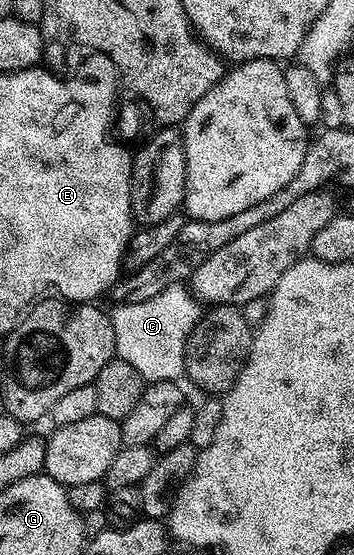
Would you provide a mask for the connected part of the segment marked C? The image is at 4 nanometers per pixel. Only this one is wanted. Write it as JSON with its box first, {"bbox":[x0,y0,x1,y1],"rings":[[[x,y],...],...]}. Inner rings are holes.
{"bbox":[112,283,203,382],"rings":[[[184,283],[167,286],[167,290],[147,298],[147,302],[118,304],[112,309],[117,356],[135,366],[146,382],[180,381],[185,376],[185,347],[191,330],[203,315],[203,305]]]}

